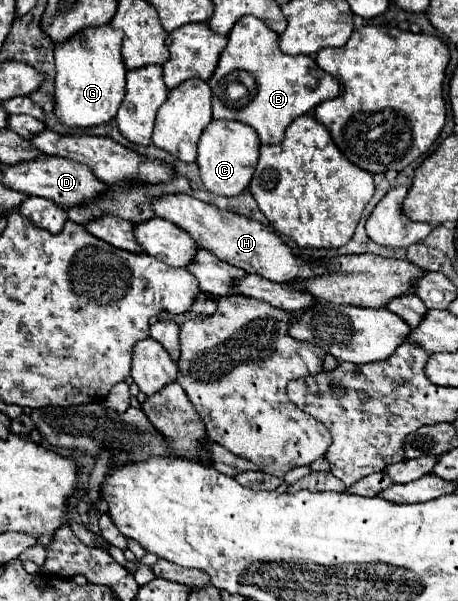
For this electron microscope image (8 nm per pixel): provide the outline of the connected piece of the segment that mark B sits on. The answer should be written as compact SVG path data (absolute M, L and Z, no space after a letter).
M243 16L229 32L229 42L219 56L209 80L215 120L237 120L255 128L261 144L279 144L287 126L325 100L337 98L339 82L325 74L313 56L289 56L277 46L277 34L255 16Z

